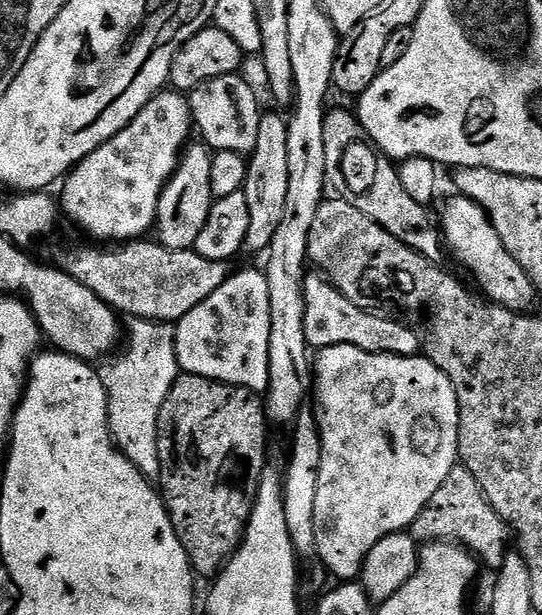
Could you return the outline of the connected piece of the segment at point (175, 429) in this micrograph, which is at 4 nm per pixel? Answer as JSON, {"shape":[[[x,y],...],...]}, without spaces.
{"shape":[[[179,373],[168,392],[158,417],[158,459],[160,472],[156,479],[162,501],[188,552],[190,565],[199,579],[213,579],[242,543],[246,525],[254,507],[254,498],[266,471],[266,426],[268,415],[261,393],[243,386],[213,382],[204,376]]]}

